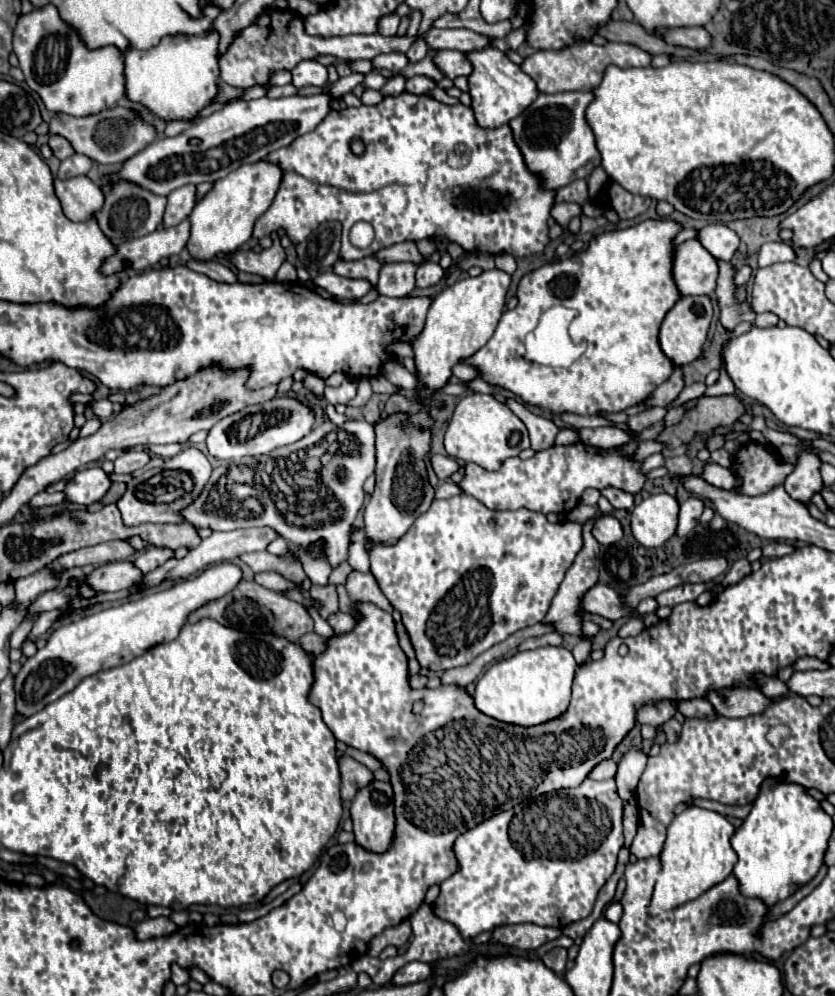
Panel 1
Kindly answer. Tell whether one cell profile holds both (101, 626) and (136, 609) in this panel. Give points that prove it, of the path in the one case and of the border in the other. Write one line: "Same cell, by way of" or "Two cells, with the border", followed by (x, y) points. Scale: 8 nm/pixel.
Same cell, by way of (119, 621)

